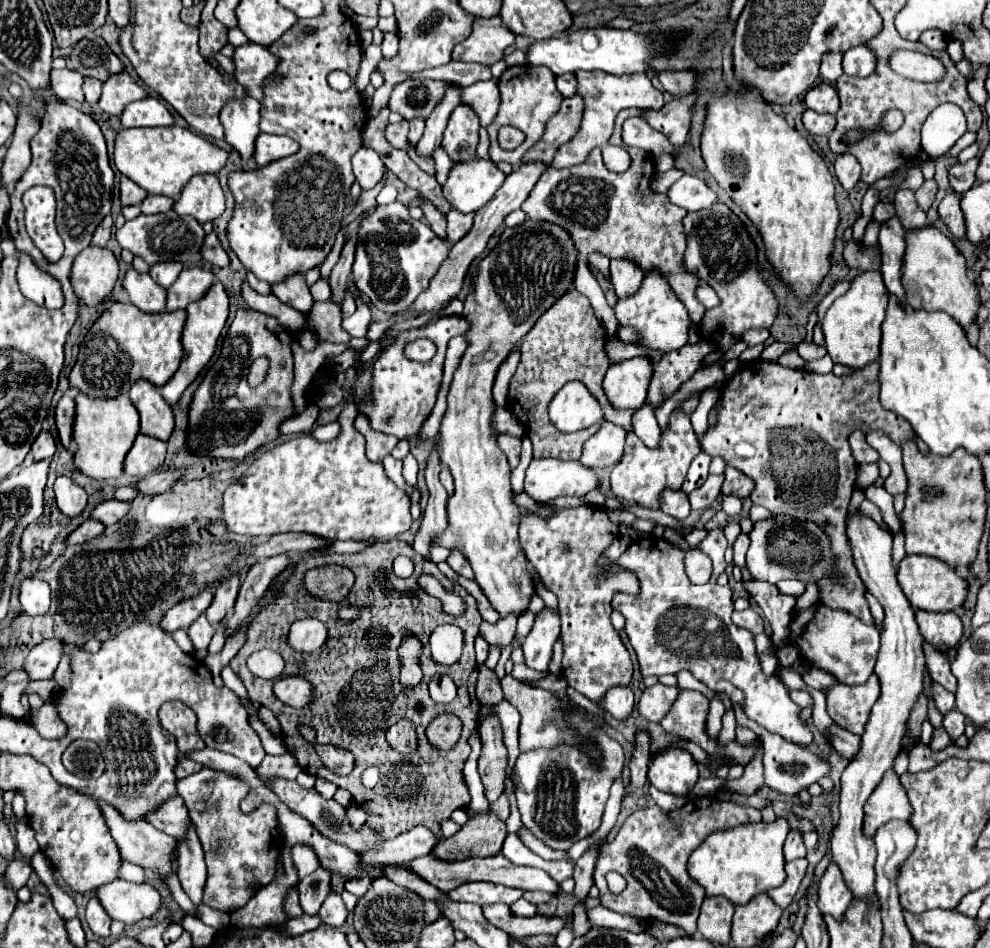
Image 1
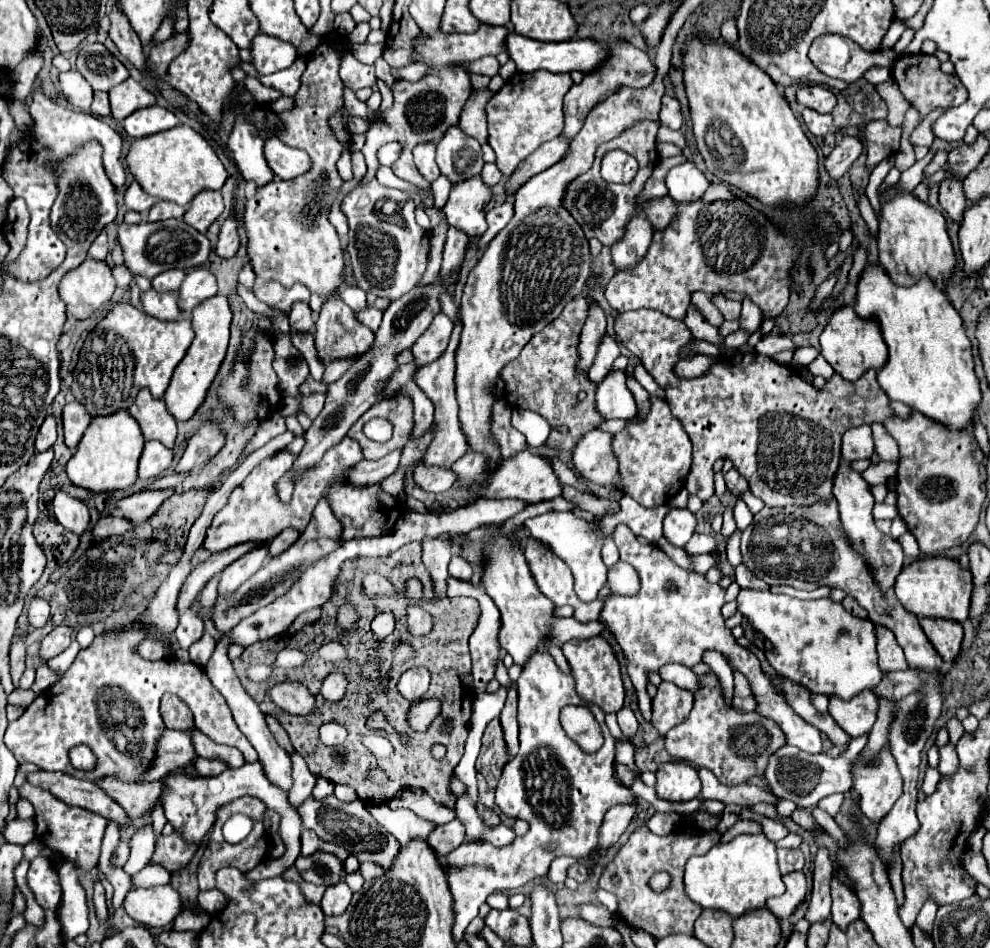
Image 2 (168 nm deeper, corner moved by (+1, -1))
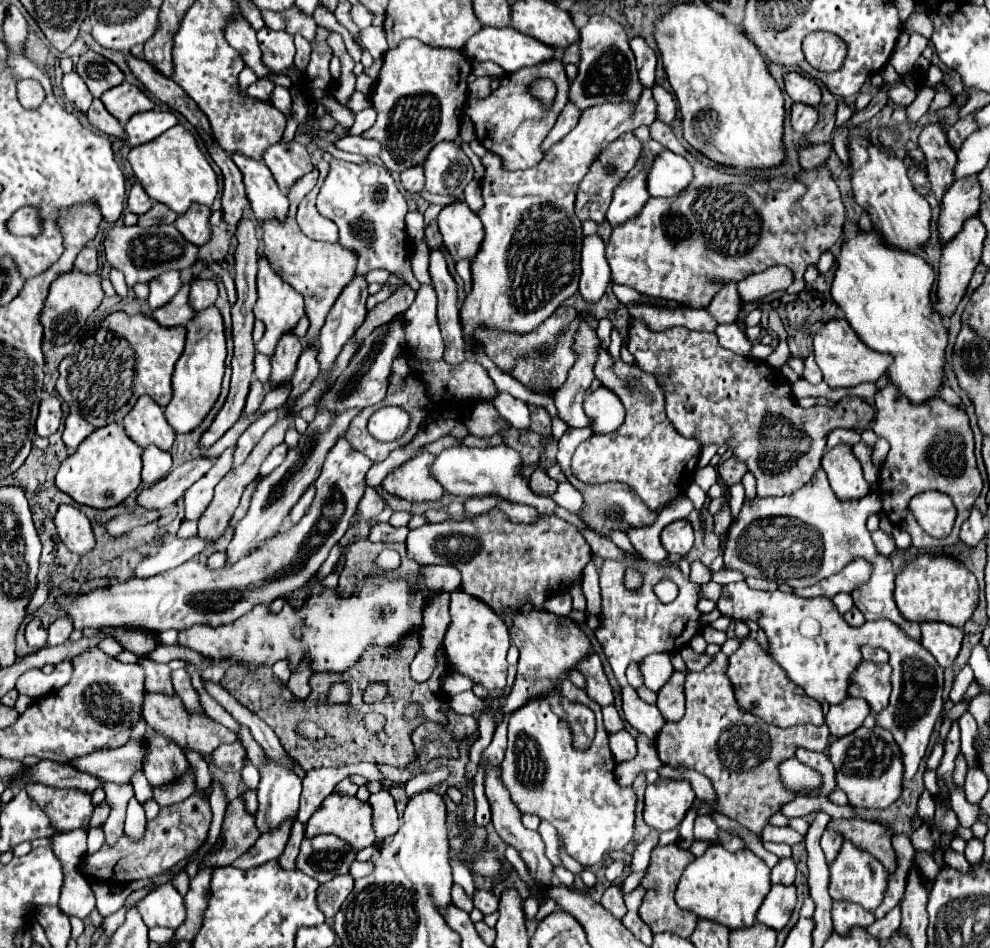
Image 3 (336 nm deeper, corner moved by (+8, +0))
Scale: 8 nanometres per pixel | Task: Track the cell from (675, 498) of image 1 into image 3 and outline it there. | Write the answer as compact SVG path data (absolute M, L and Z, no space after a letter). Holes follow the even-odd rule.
M679 519L669 523L661 531L661 543L667 549L667 553L677 553L677 555L687 555L689 549L693 547L693 527L687 519Z

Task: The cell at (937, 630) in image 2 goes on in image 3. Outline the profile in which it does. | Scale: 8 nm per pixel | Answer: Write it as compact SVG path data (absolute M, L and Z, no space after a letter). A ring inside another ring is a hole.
M921 623L921 645L937 659L941 667L949 667L963 641L963 629L947 623Z

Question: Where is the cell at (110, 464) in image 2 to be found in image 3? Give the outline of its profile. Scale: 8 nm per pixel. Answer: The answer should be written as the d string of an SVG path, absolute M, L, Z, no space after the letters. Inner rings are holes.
M121 423L95 429L57 471L57 487L77 503L95 509L109 509L129 497L141 483L141 447L131 443Z

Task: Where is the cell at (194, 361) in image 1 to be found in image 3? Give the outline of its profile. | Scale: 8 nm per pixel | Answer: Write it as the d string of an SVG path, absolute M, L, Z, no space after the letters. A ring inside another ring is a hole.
M209 307L207 311L197 311L195 319L187 321L185 329L185 351L175 365L175 375L171 379L173 397L165 407L165 417L177 433L189 433L203 421L221 393L221 371L225 371L225 327L219 309Z

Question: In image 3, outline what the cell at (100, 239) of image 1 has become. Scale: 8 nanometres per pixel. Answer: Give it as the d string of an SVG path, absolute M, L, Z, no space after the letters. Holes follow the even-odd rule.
M87 245L75 259L75 269L83 273L95 273L97 271L97 249Z

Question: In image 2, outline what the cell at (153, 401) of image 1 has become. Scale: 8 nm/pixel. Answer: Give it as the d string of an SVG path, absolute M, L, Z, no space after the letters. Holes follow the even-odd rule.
M142 390L142 392L138 392L136 402L132 404L132 408L128 412L138 422L146 440L158 440L166 448L174 446L176 420L166 410L166 404L162 400L156 400L150 396L150 392Z

